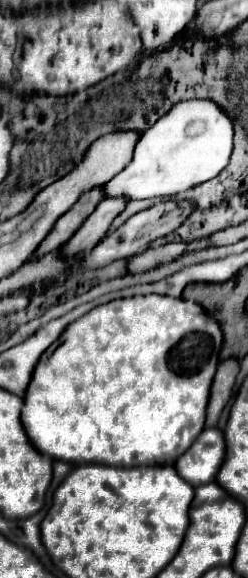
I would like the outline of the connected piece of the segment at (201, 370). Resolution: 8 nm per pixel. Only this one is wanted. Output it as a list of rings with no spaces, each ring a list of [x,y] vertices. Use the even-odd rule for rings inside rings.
[[[137,295],[127,299],[117,299],[105,305],[99,305],[91,309],[81,319],[73,321],[69,329],[63,331],[57,347],[51,351],[45,351],[33,371],[33,377],[27,385],[23,409],[21,409],[21,423],[23,429],[39,453],[49,455],[55,461],[65,461],[71,465],[83,465],[83,463],[97,463],[97,465],[109,465],[109,467],[161,467],[161,465],[175,465],[177,457],[189,449],[189,445],[197,439],[197,435],[203,431],[205,425],[205,405],[209,401],[209,385],[213,381],[213,373],[219,365],[219,351],[223,345],[223,335],[217,325],[217,321],[203,311],[201,305],[193,301],[173,299],[167,295]]]

